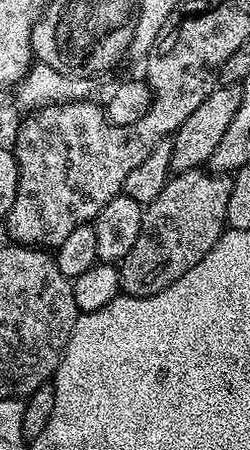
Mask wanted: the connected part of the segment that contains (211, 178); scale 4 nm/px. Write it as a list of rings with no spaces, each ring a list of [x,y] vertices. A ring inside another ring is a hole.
[[[193,168],[190,172],[176,173],[163,186],[163,194],[155,198],[155,202],[144,205],[141,214],[141,233],[135,238],[135,246],[127,250],[121,260],[121,292],[127,296],[150,296],[159,294],[159,290],[167,290],[171,282],[183,278],[195,262],[199,262],[219,242],[223,229],[226,227],[227,198],[231,198],[232,179],[228,175],[212,170]]]

